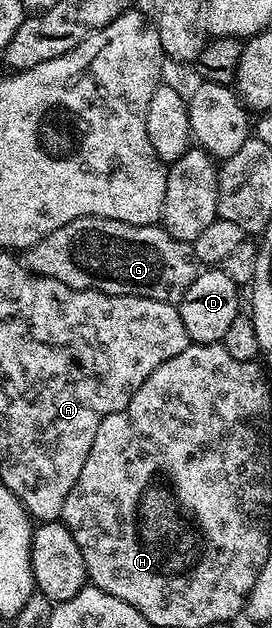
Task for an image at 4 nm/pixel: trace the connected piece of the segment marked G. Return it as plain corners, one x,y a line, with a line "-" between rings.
79,216
73,222
61,226
61,230
45,234
41,242
37,242
22,253
21,259
24,266
36,276
48,276
57,282
65,282
65,286
70,288
104,292
110,296
136,296
173,305
178,305
185,290
189,290
189,286
201,271
192,245
182,240
175,240
167,229
158,223
130,224
100,216

